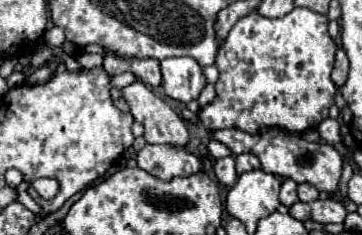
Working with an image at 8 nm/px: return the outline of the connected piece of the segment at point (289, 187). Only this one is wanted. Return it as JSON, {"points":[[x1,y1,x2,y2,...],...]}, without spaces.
{"points":[[285,180,283,182,283,186,281,186,281,196,279,196,279,200,281,200,281,204,283,206,293,206,299,198,297,198,297,182,293,182,293,180]]}

